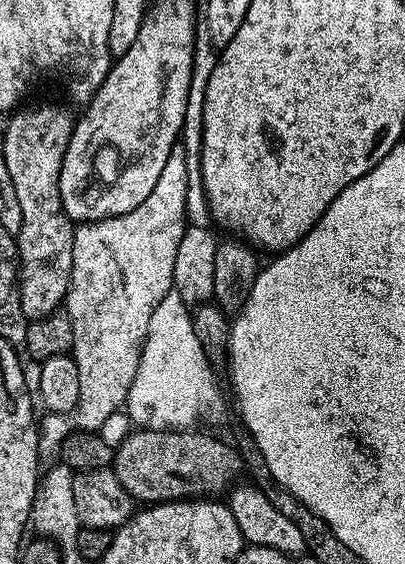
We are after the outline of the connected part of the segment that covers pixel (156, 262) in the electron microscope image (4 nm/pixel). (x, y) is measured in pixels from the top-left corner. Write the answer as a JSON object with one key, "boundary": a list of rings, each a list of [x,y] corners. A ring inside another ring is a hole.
{"boundary":[[[174,147],[168,154],[168,163],[160,173],[160,182],[136,210],[128,214],[109,216],[106,220],[92,220],[88,224],[78,224],[74,229],[72,242],[72,274],[66,291],[64,311],[72,322],[74,347],[72,355],[76,370],[80,370],[80,402],[74,407],[72,419],[63,413],[52,412],[43,415],[40,431],[37,433],[39,453],[43,457],[57,457],[62,444],[75,429],[84,432],[98,432],[114,416],[117,408],[121,409],[130,393],[132,378],[136,378],[136,366],[140,366],[142,347],[148,334],[148,322],[152,319],[152,310],[174,287],[173,267],[180,240],[188,225],[186,219],[186,191],[190,188],[190,168],[186,165],[186,156],[181,147]]]}

